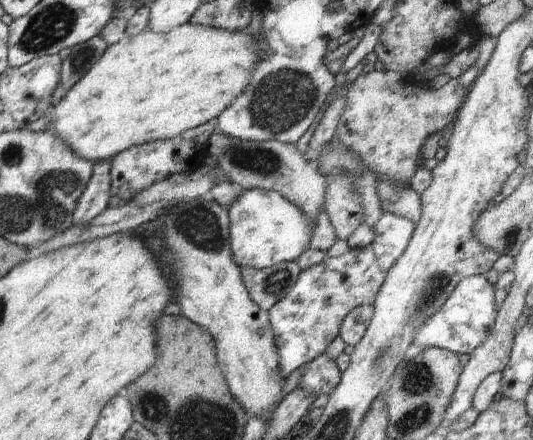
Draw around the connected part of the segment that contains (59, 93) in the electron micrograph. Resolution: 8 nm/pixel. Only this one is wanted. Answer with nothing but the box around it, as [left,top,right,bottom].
[52,37,109,105]

